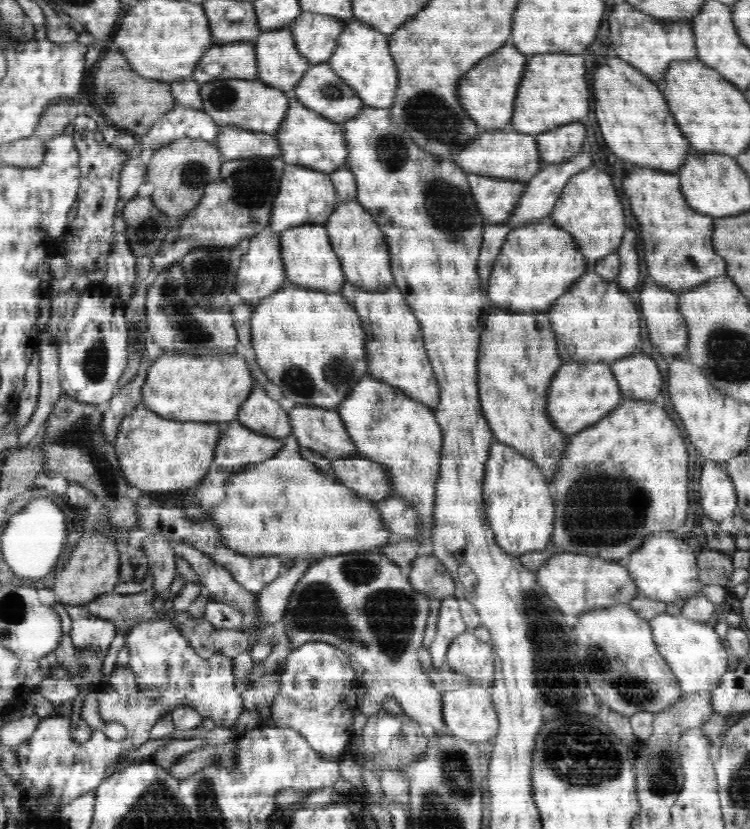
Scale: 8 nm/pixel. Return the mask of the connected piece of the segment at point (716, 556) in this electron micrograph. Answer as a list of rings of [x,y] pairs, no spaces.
[[[716,550],[701,551],[697,556],[699,564],[699,580],[703,586],[709,584],[728,587],[728,582],[734,572],[733,562],[730,556]]]

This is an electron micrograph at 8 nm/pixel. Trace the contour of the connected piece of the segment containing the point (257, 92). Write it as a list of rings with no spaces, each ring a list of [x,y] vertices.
[[[213,79],[200,85],[202,110],[208,113],[220,127],[235,127],[249,131],[276,135],[283,126],[290,100],[285,91],[264,84],[258,79]]]

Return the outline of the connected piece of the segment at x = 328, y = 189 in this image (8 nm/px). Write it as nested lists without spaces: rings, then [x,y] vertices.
[[[287,164],[280,180],[279,195],[272,204],[271,224],[268,229],[282,234],[285,230],[302,224],[326,225],[328,216],[335,211],[338,203],[335,184],[332,184],[329,173],[301,165]]]

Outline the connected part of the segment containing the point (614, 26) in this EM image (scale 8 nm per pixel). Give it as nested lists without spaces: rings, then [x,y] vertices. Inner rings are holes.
[[[618,4],[608,16],[610,48],[612,56],[625,60],[652,81],[660,83],[668,67],[676,61],[696,59],[694,31],[688,19],[668,23],[660,21],[630,4]]]

